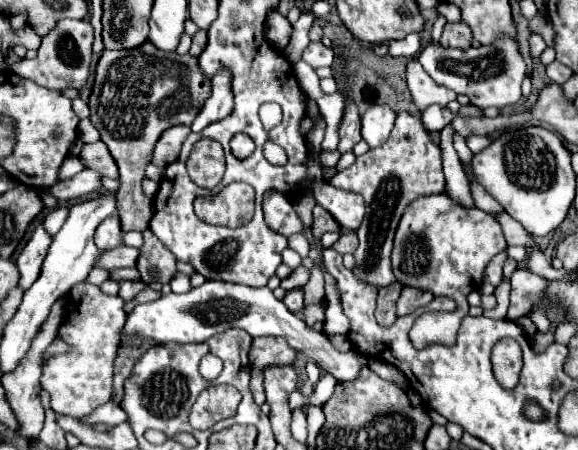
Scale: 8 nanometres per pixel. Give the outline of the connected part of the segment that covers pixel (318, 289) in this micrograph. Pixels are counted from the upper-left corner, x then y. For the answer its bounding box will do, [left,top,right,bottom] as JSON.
[303,262,325,304]

